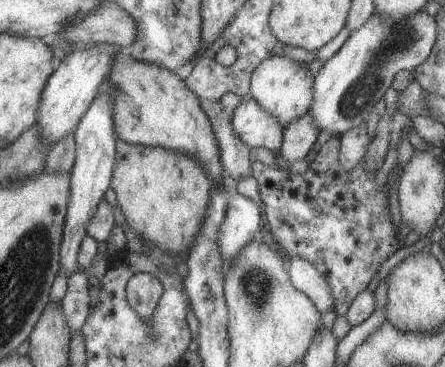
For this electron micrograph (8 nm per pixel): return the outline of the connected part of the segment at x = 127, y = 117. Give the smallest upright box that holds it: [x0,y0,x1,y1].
[99,53,224,185]

